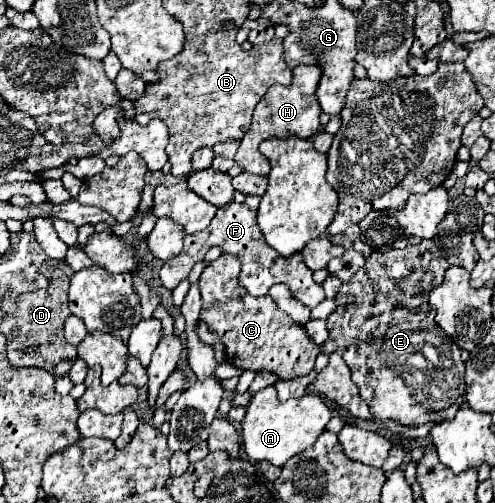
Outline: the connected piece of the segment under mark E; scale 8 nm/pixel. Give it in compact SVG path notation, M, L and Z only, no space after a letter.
M422 239L420 243L410 243L406 245L404 249L392 249L388 253L378 253L374 251L368 259L366 259L366 265L358 270L358 273L354 275L346 283L342 283L338 295L334 297L336 301L336 309L328 315L326 319L326 325L328 325L328 335L334 343L338 343L342 349L344 349L344 361L350 365L350 371L352 371L352 381L358 385L360 389L360 397L368 403L370 407L370 413L376 417L376 419L392 419L392 421L398 421L406 427L418 427L418 425L424 425L428 421L444 421L444 419L452 419L456 409L460 409L460 405L464 403L464 363L460 359L460 347L450 339L450 337L444 337L444 333L440 333L440 329L436 329L436 321L432 321L432 307L428 305L428 293L440 285L440 277L444 275L444 269L448 269L448 261L440 255L440 251L436 249L436 245L432 241L426 241Z

